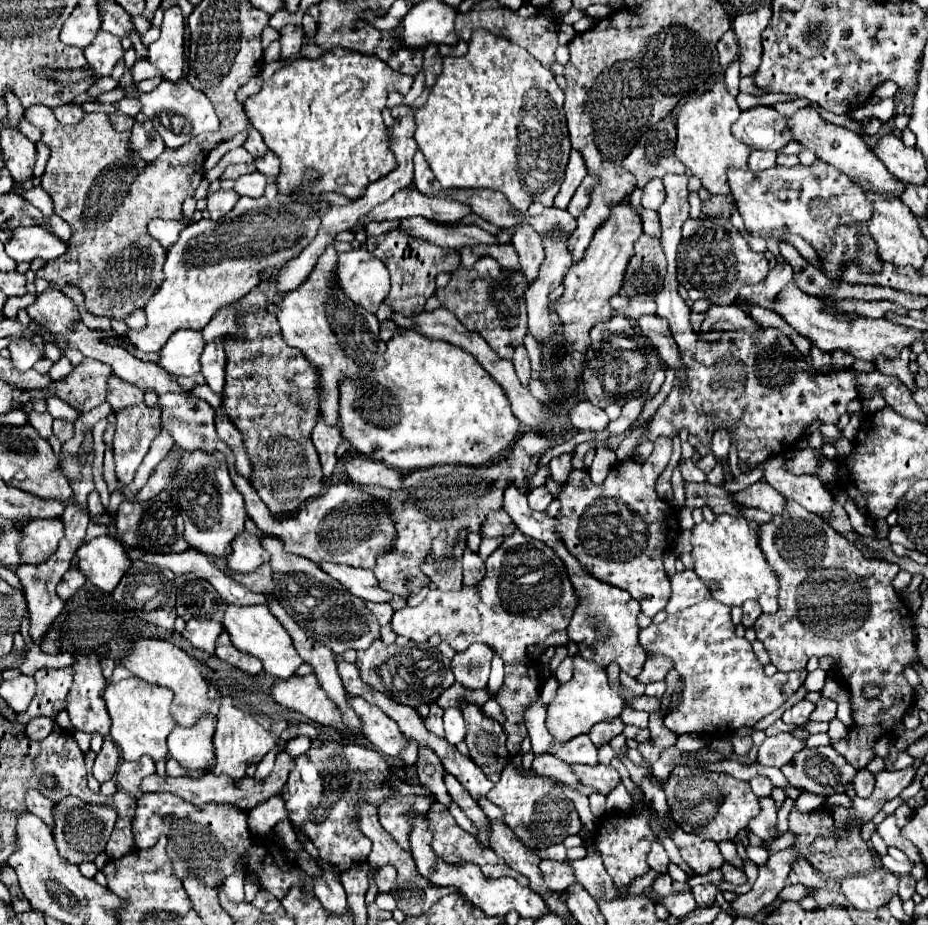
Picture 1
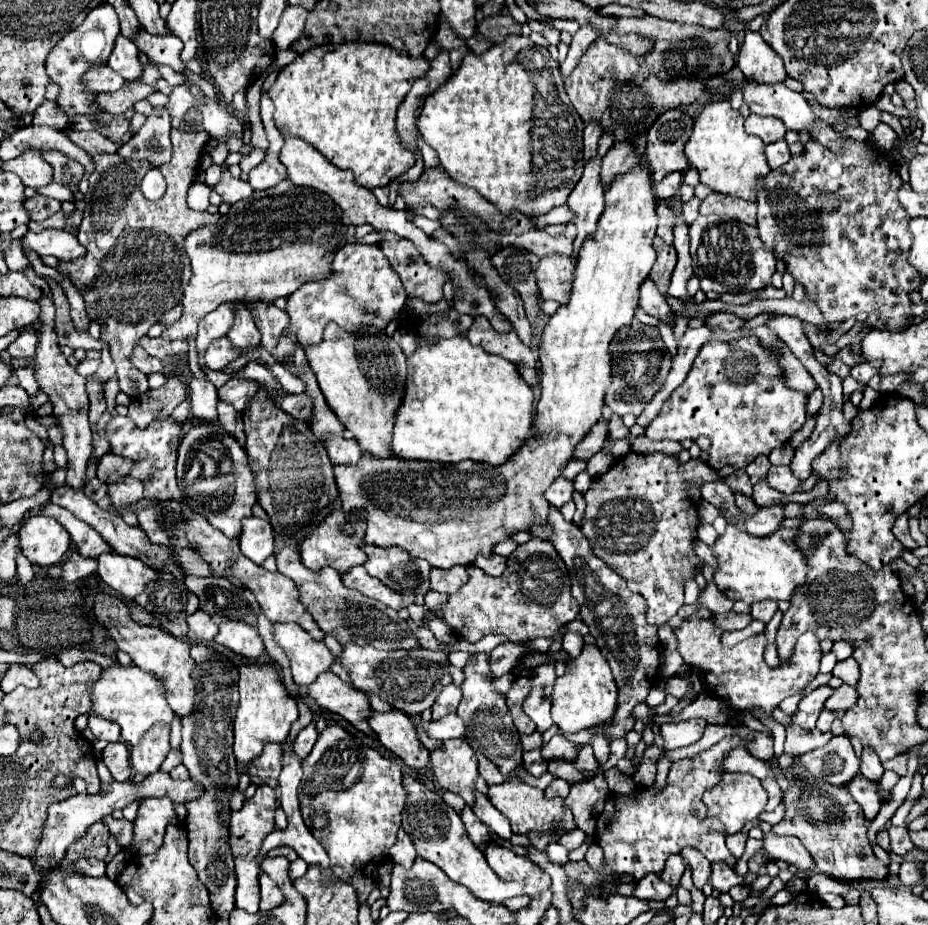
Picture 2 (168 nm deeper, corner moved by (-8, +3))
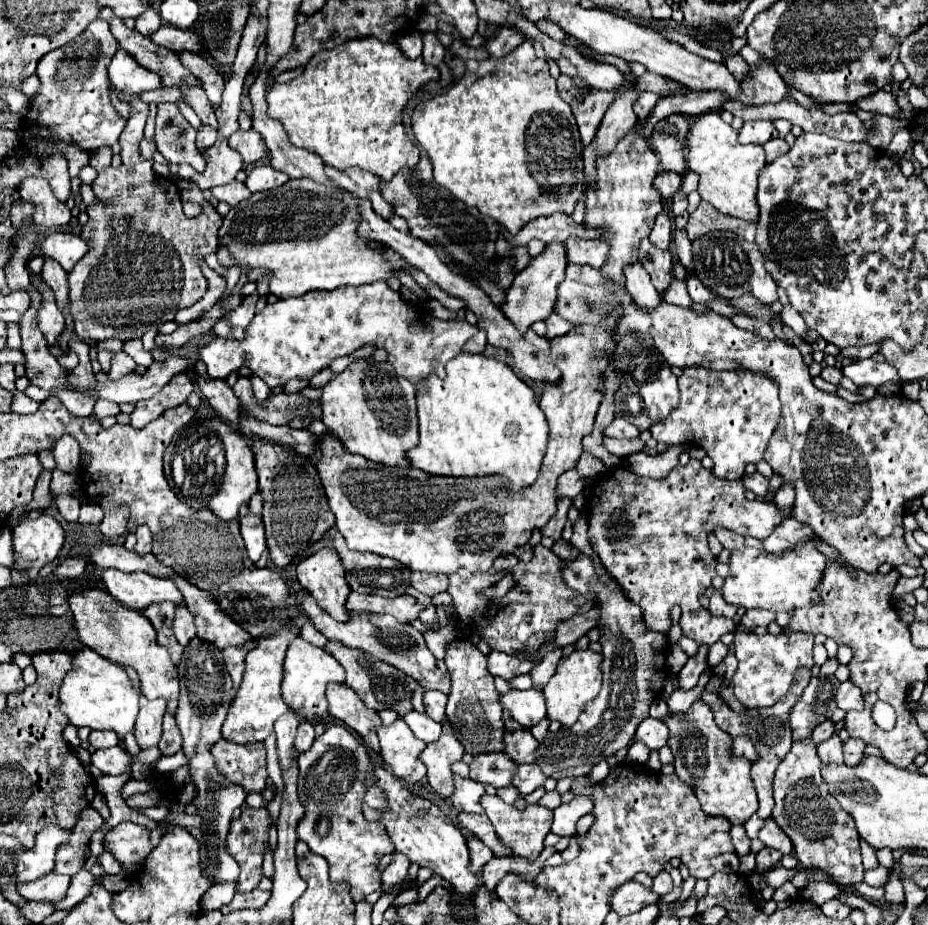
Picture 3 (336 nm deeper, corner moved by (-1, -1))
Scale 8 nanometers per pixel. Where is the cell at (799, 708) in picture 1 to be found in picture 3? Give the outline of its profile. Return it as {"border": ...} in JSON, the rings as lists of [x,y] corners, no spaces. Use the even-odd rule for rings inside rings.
{"border":[[[834,674],[812,676],[810,684],[804,688],[804,694],[796,702],[790,716],[794,740],[804,740],[804,736],[812,734],[812,728],[816,728],[816,724],[832,716],[832,712],[838,708],[836,706],[838,686],[840,682],[836,680]]]}

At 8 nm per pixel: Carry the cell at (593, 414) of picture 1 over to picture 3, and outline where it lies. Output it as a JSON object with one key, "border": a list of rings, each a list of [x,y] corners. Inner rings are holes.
{"border":[[[604,438],[604,446],[616,454],[616,456],[632,456],[636,452],[644,450],[644,442],[640,438],[632,438],[632,440],[616,440],[616,438]]]}

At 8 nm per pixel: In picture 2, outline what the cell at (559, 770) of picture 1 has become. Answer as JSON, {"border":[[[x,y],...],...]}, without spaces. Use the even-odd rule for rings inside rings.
{"border":[[[539,748],[523,752],[523,766],[533,776],[541,776],[543,772],[547,772],[547,760],[541,756]]]}

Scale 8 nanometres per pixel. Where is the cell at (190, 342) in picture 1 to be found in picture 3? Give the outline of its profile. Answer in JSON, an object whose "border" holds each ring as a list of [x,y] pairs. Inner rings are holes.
{"border":[[[386,282],[344,286],[344,290],[336,288],[330,292],[306,292],[292,300],[276,300],[274,304],[268,304],[246,328],[244,340],[214,338],[208,346],[195,352],[189,344],[171,348],[170,352],[192,359],[190,368],[197,361],[204,362],[212,378],[226,378],[230,372],[246,366],[270,388],[276,388],[292,378],[312,378],[334,358],[348,356],[354,350],[372,344],[388,352],[388,362],[400,376],[418,384],[432,374],[434,360],[442,368],[448,360],[458,356],[464,342],[478,332],[478,328],[470,326],[466,320],[438,320],[430,312],[420,316],[420,311],[421,308],[404,302]]]}

